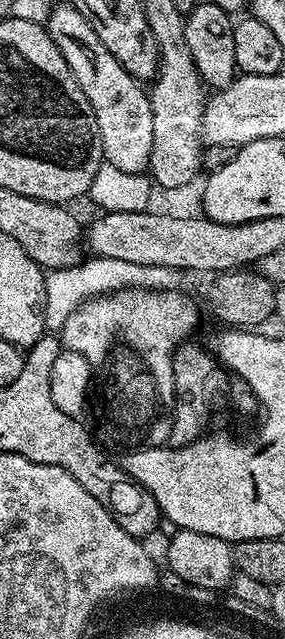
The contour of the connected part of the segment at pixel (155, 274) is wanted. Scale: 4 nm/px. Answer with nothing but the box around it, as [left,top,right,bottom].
[44,258,182,330]

